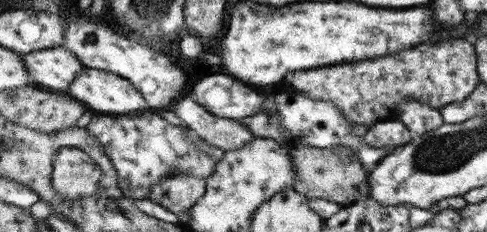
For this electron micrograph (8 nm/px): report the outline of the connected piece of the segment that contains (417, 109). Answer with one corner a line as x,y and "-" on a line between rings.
410,98
409,101
403,101
398,106
399,121
406,124
410,131
416,131
419,135
438,129
443,124
442,112
428,105
415,101

